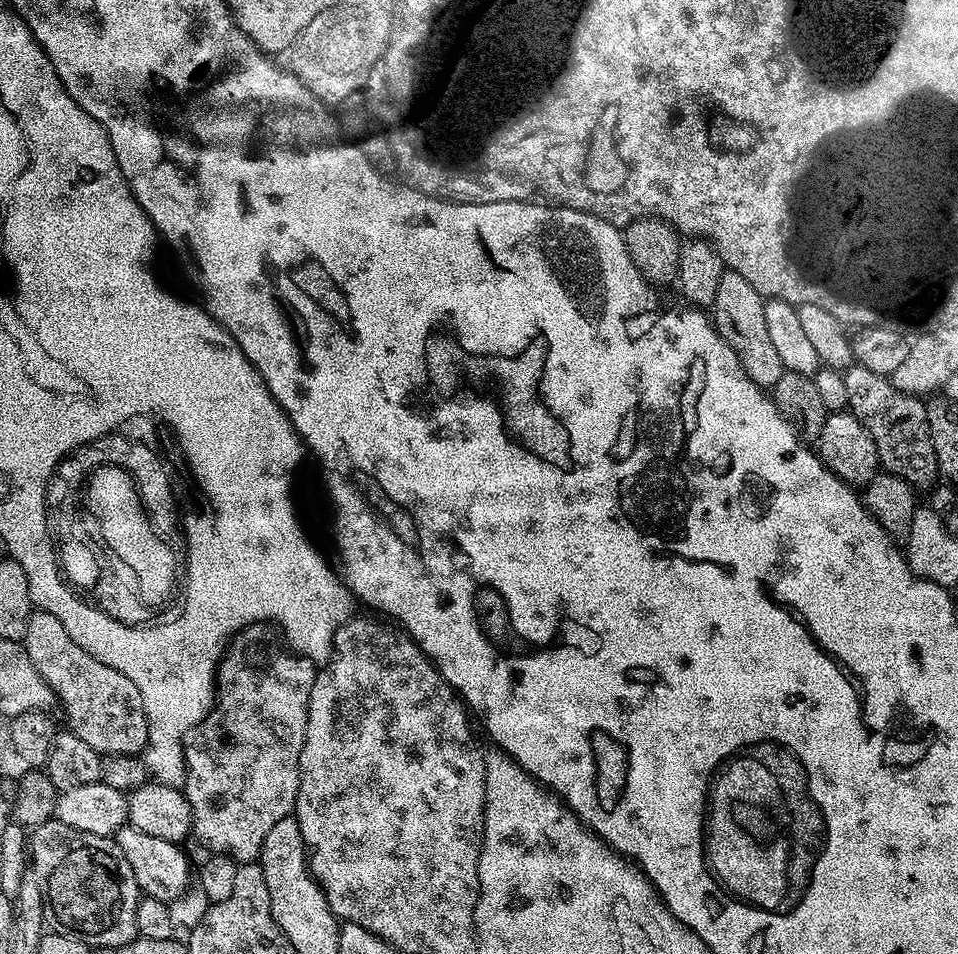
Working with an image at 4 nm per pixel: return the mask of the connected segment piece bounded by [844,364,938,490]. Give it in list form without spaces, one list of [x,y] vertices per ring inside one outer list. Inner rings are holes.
[[[861,364],[847,369],[844,381],[848,408],[866,426],[866,430],[870,430],[878,450],[880,468],[889,475],[902,478],[913,489],[931,489],[937,483],[938,469],[927,420],[927,403],[921,397],[898,390],[889,377],[874,374],[874,370],[866,370],[866,366]]]

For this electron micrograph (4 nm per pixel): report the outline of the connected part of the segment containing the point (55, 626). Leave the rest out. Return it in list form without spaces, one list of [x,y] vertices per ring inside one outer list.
[[[43,610],[33,611],[22,643],[44,681],[52,687],[57,701],[61,705],[64,703],[64,712],[68,715],[67,727],[74,735],[82,738],[82,742],[88,743],[94,751],[108,756],[140,756],[143,753],[148,747],[148,715],[142,706],[142,694],[138,694],[138,686],[134,686],[126,674],[118,674],[118,670],[86,654],[86,650],[82,650],[82,646],[70,638],[62,622],[54,614]]]

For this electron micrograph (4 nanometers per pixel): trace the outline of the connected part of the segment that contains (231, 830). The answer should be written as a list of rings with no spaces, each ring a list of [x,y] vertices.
[[[236,652],[224,664],[224,680],[228,684],[222,689],[220,708],[210,709],[207,718],[198,722],[184,740],[182,791],[192,807],[194,836],[209,848],[209,853],[231,856],[237,862],[256,862],[266,834],[296,810],[308,703],[318,668],[305,656],[292,652],[280,652],[268,668],[248,668],[244,660],[260,660],[260,656],[240,656]]]

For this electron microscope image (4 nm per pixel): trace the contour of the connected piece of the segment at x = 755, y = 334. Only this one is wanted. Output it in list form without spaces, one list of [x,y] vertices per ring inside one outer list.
[[[726,270],[722,274],[722,282],[718,284],[718,294],[710,309],[710,316],[720,336],[738,354],[748,377],[758,387],[770,390],[776,385],[778,378],[782,378],[786,369],[782,358],[778,358],[778,350],[774,347],[770,329],[766,326],[764,301],[765,297],[754,286],[750,286],[750,282],[742,278],[742,274]]]

